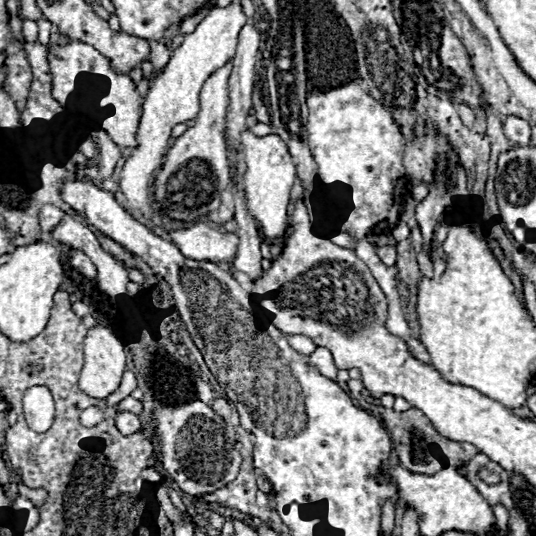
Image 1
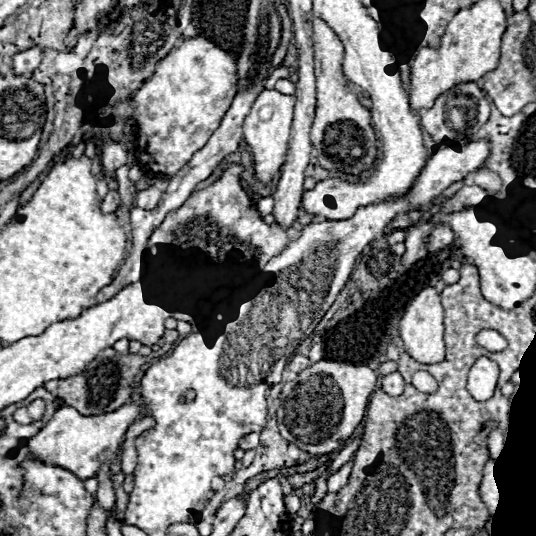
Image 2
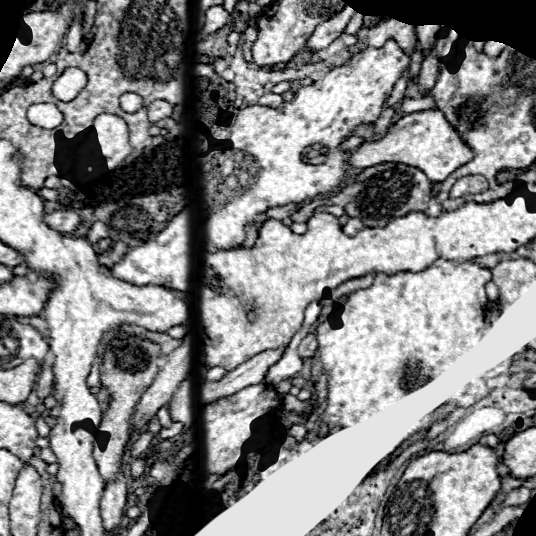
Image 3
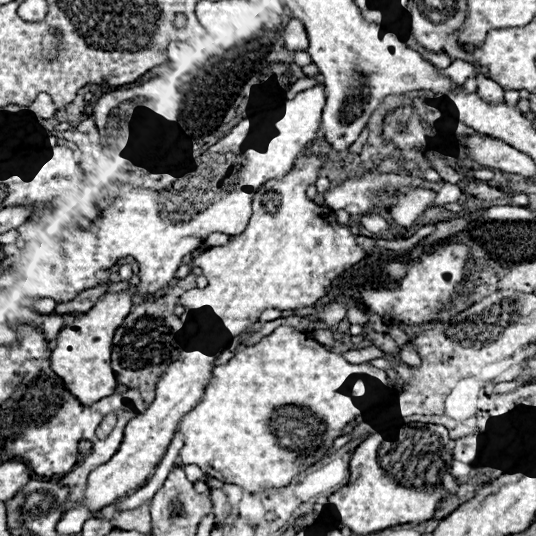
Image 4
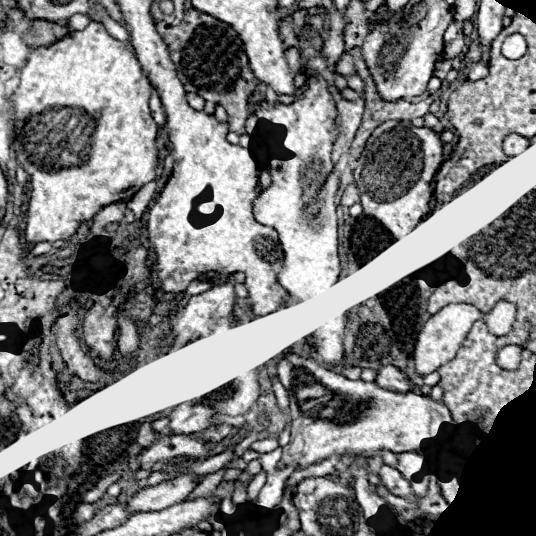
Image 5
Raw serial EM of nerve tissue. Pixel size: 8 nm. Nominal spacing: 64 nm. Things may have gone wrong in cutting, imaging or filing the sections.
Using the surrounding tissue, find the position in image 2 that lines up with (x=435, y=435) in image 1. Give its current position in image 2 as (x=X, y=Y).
(x=84, y=377)

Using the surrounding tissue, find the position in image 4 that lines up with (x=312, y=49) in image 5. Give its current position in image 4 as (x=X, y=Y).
(x=79, y=270)

